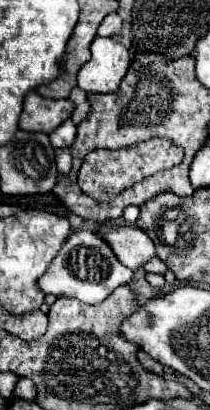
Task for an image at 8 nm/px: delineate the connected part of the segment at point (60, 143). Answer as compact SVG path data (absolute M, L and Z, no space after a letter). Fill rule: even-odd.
M69 118L50 134L50 144L52 144L52 148L72 146L72 142L74 142L76 136L77 126L72 122L71 118Z

